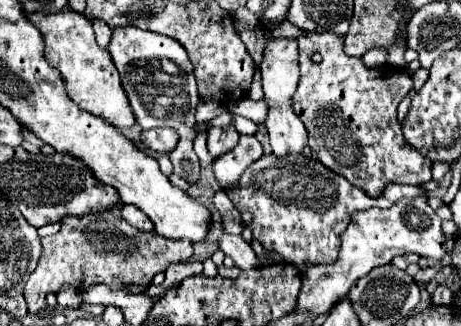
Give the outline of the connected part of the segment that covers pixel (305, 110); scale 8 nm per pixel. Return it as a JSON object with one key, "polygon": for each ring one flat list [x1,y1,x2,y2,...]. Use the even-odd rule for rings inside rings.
{"polygon":[[305,31,295,41,299,45,299,85,293,95,293,109,309,133,309,147,317,153,317,159,373,197,379,195,387,183,421,185,431,181,431,161,403,139,401,123,397,121,397,105,413,89,411,75,391,65,375,69,365,67,361,59,345,55,339,35],[315,53,321,55,321,63,313,61]]}

